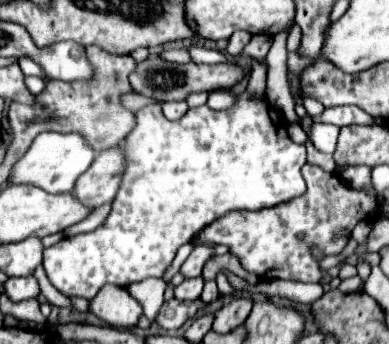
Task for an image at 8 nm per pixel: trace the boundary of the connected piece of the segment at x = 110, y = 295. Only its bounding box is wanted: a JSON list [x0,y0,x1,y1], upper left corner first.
[90,286,144,326]

